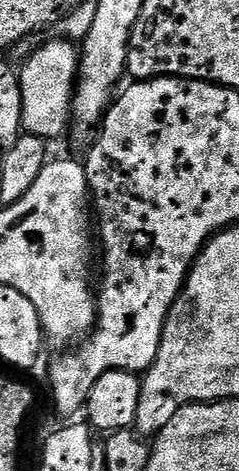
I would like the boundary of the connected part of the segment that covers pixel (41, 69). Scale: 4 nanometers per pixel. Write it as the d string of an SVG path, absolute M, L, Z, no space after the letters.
M60 38L54 44L41 48L22 68L19 68L21 81L21 123L24 131L31 136L42 136L53 142L71 124L73 90L77 83L79 48L76 43Z

